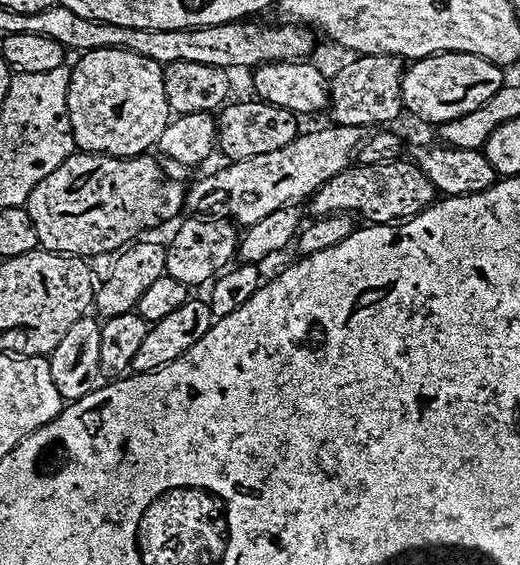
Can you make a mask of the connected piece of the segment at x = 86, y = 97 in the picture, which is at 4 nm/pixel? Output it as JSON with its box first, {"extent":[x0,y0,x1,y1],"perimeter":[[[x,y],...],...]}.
{"extent":[70,48,172,158],"perimeter":[[[100,48],[99,50],[87,50],[81,55],[78,67],[70,70],[70,92],[73,95],[70,108],[70,127],[74,133],[74,142],[77,149],[91,154],[111,154],[113,158],[135,158],[137,154],[145,154],[151,148],[157,147],[164,128],[172,121],[170,98],[166,94],[166,75],[162,63],[156,60],[148,60],[131,50],[117,50],[116,48]]]}

